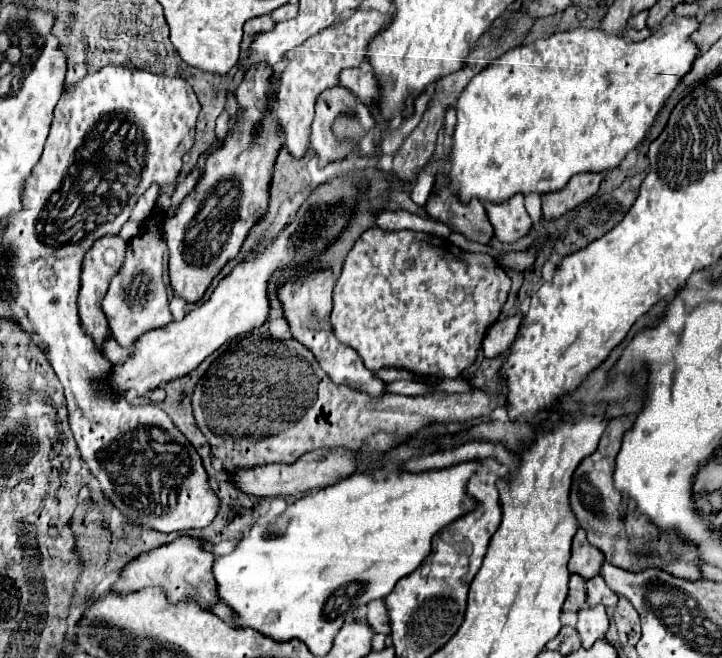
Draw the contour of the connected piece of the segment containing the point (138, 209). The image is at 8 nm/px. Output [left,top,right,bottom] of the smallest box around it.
[130,184,160,222]

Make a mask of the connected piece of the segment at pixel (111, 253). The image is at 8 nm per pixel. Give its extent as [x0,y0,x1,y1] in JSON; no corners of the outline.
[78,236,126,348]

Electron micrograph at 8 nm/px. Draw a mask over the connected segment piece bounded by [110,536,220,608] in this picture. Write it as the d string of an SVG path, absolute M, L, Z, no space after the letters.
M180 536L170 544L158 546L150 552L142 552L138 558L128 562L128 566L120 572L118 580L112 584L110 592L114 594L128 594L136 592L148 586L158 586L166 592L170 602L180 602L186 598L194 598L202 608L214 606L218 598L218 584L212 574L212 564L218 556L210 550L206 550L206 542L192 538L192 536Z

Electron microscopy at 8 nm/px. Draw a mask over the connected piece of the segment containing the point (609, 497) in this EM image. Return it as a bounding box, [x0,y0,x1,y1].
[570,416,698,580]

